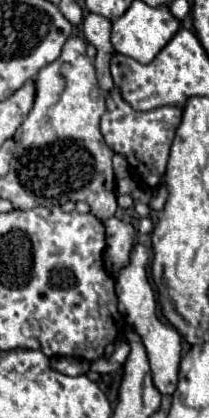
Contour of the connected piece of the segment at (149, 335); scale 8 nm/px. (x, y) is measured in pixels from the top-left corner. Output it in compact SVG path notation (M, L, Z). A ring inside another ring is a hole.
M136 245L132 249L130 255L130 265L126 267L126 271L120 271L116 275L116 293L118 293L118 305L122 311L126 311L126 321L130 325L136 327L146 353L148 353L148 361L152 367L152 381L154 387L162 393L162 395L172 395L176 391L178 385L178 363L180 363L180 335L164 325L158 317L156 317L156 301L154 301L154 291L152 285L148 281L146 275L146 265L148 265L148 249L144 245Z

